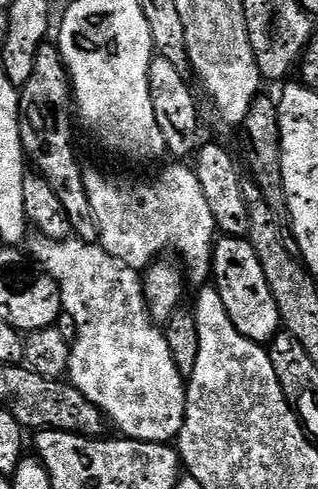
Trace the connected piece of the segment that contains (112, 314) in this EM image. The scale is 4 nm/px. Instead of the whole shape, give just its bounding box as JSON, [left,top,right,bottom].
[29,235,187,444]

